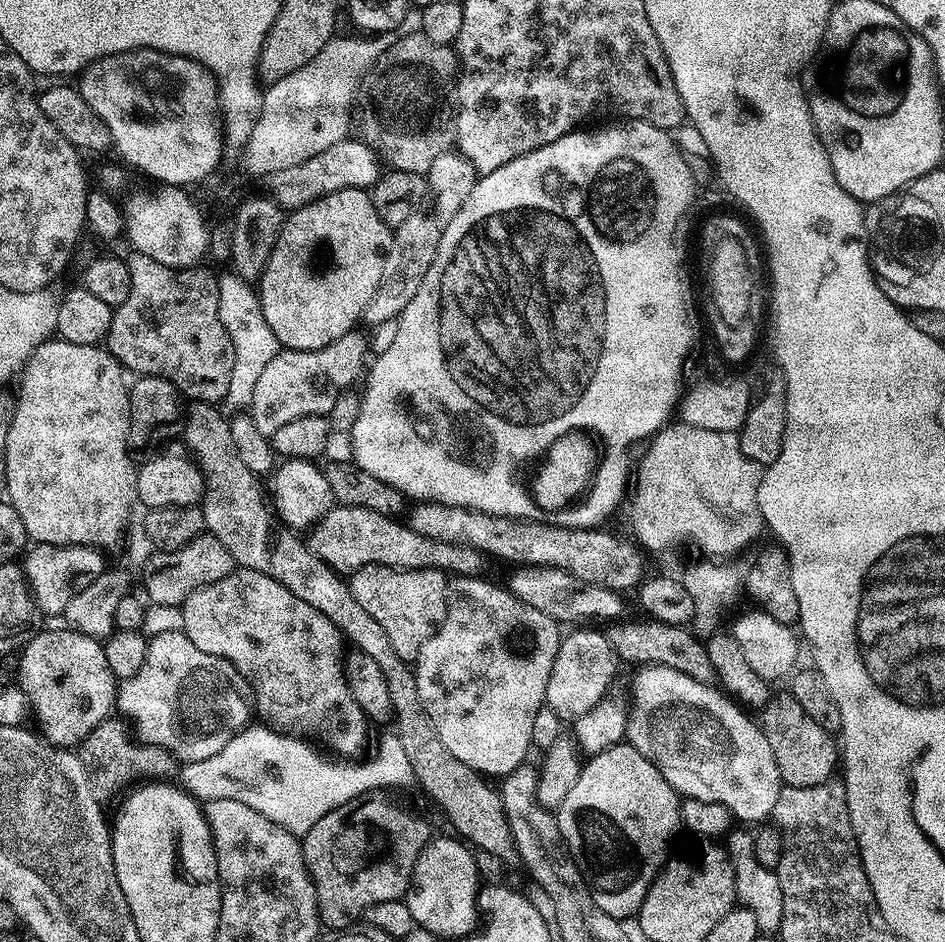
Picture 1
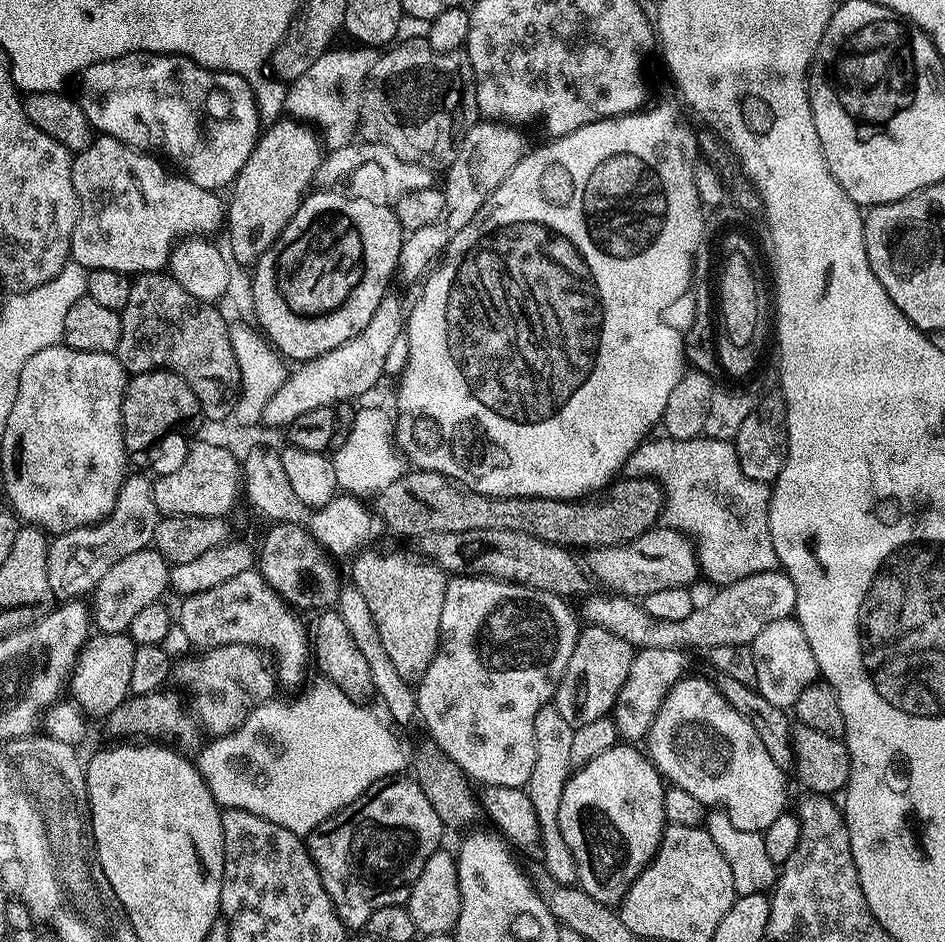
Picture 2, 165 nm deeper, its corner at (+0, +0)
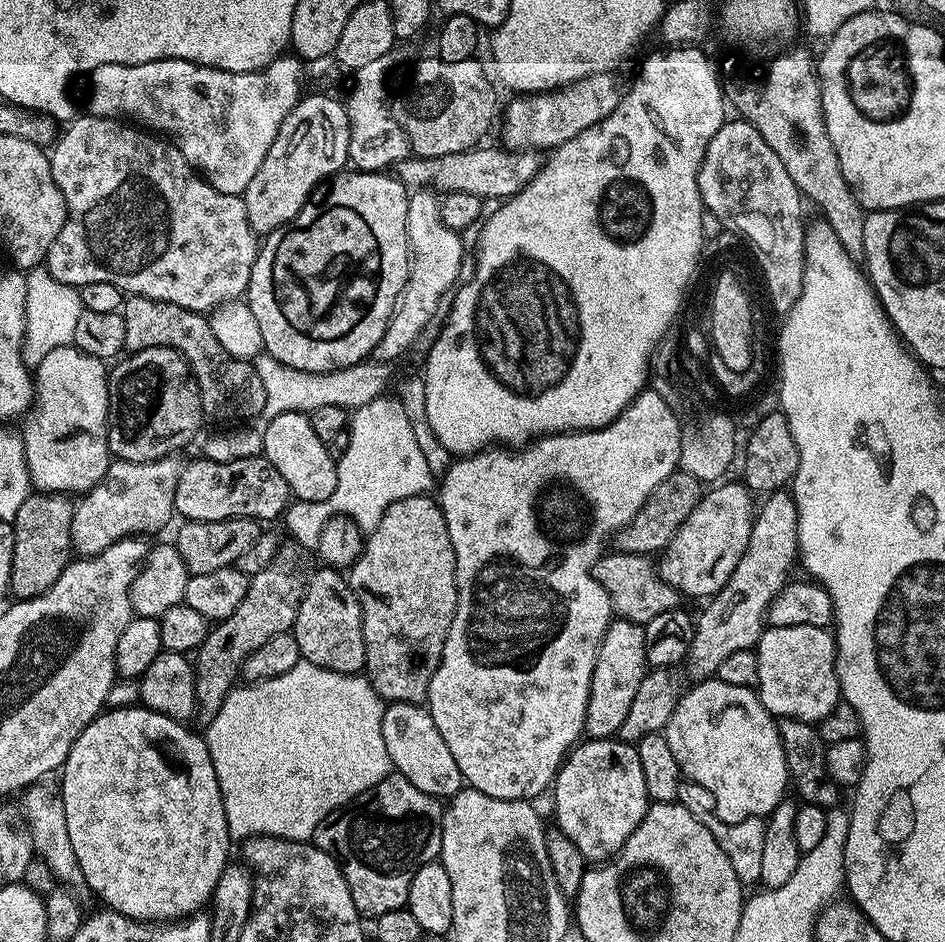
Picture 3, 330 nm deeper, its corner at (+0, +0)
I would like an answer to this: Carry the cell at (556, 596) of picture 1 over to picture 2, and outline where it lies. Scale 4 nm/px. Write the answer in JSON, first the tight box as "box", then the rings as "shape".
{"box":[583,569,797,650],"shape":[[[779,569],[762,571],[721,587],[709,603],[693,607],[690,618],[682,618],[682,622],[662,622],[646,614],[643,603],[635,599],[619,594],[611,597],[589,595],[583,619],[593,628],[610,630],[612,634],[618,634],[618,638],[622,638],[636,650],[642,648],[711,650],[718,646],[751,645],[768,624],[791,617],[795,613],[797,604],[797,590],[794,588],[793,580]]]}

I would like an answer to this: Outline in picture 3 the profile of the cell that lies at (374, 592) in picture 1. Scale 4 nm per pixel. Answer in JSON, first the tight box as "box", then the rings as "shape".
{"box":[347,494,456,705],"shape":[[[428,494],[402,498],[402,502],[394,502],[394,506],[390,506],[386,510],[386,514],[382,514],[382,522],[378,522],[376,529],[367,533],[364,548],[360,551],[357,560],[350,566],[349,572],[352,573],[347,573],[347,582],[352,587],[352,592],[360,603],[360,613],[364,623],[364,641],[366,642],[366,662],[364,666],[373,690],[385,702],[423,705],[428,698],[430,678],[434,678],[434,670],[438,670],[438,662],[442,658],[442,646],[446,642],[446,634],[450,630],[452,619],[456,613],[456,559],[454,558],[454,546],[450,542],[450,534],[446,530],[446,518],[442,514],[439,503]]]}

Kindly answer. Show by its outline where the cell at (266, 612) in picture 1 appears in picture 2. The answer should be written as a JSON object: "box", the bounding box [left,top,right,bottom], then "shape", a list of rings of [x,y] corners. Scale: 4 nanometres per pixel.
{"box":[178,571,309,673],"shape":[[[259,571],[238,574],[218,586],[210,586],[210,590],[183,597],[179,602],[178,624],[190,638],[193,649],[220,648],[223,644],[252,644],[269,653],[276,652],[274,658],[281,673],[292,672],[307,660],[309,663],[309,629],[306,624],[304,628],[303,622],[294,616],[296,614],[285,607]]]}

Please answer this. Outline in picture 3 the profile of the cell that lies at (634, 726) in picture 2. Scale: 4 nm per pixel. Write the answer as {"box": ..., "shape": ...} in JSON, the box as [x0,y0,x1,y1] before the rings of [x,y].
{"box":[686,490,800,678],"shape":[[[788,490],[769,492],[763,497],[764,505],[757,507],[752,520],[752,533],[750,542],[746,546],[746,554],[738,562],[734,574],[730,576],[730,582],[718,593],[711,597],[704,608],[704,613],[696,620],[696,633],[692,639],[692,645],[686,657],[686,672],[692,678],[715,677],[718,666],[722,666],[723,660],[734,650],[755,649],[766,629],[766,617],[769,615],[769,608],[776,596],[788,584],[790,575],[788,571],[797,567],[800,555],[800,543],[798,542],[798,510],[796,499],[793,493]]]}

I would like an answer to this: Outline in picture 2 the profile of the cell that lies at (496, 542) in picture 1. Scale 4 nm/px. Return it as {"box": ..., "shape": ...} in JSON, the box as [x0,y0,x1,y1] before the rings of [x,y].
{"box":[587,526,701,598],"shape":[[[657,526],[625,544],[610,548],[594,548],[587,553],[587,569],[597,581],[614,588],[615,593],[627,598],[643,598],[658,590],[688,588],[701,575],[697,560],[697,546],[692,536],[678,529]]]}

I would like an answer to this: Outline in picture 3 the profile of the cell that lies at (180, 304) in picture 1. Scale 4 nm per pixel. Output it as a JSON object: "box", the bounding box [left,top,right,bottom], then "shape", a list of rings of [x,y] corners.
{"box":[122,296,266,422],"shape":[[[128,296],[124,301],[122,315],[126,322],[125,349],[129,353],[147,348],[172,348],[183,354],[192,367],[192,377],[200,391],[200,401],[205,417],[211,420],[230,420],[226,422],[252,422],[252,419],[263,413],[266,406],[266,390],[262,390],[262,378],[258,378],[255,363],[246,360],[235,360],[226,350],[222,350],[222,342],[214,338],[212,321],[207,315],[186,310],[182,306],[174,306],[174,302],[162,302],[145,296]]]}

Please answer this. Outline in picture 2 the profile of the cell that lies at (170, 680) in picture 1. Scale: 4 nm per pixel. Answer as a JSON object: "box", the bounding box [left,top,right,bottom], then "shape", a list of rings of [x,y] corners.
{"box":[191,644,277,737],"shape":[[[223,644],[220,648],[207,649],[201,656],[204,657],[192,672],[191,703],[194,708],[196,703],[198,719],[209,737],[230,734],[255,708],[277,695],[277,669],[273,661],[254,645]]]}

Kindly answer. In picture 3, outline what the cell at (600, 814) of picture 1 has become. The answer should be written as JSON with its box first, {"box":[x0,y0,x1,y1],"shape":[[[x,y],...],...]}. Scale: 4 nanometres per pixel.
{"box":[554,738,650,862],"shape":[[[609,738],[606,740],[585,739],[583,742],[577,743],[572,751],[564,758],[564,763],[560,766],[560,771],[556,773],[554,781],[554,793],[556,792],[556,824],[555,827],[563,832],[566,838],[570,840],[584,855],[585,861],[588,862],[608,862],[617,856],[622,850],[622,846],[626,842],[626,838],[630,838],[630,834],[634,834],[634,830],[638,826],[638,822],[642,822],[642,818],[646,814],[650,803],[648,791],[646,790],[646,778],[642,778],[642,762],[638,762],[638,754],[635,747],[631,743],[625,742],[619,738]]]}

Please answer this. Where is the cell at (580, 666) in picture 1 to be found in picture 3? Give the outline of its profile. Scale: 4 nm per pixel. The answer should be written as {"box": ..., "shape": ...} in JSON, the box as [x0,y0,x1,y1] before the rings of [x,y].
{"box":[584,619,646,740],"shape":[[[613,619],[598,650],[590,698],[586,706],[584,732],[593,740],[606,740],[619,733],[623,719],[634,703],[634,694],[646,671],[644,659],[644,625],[629,620]]]}

